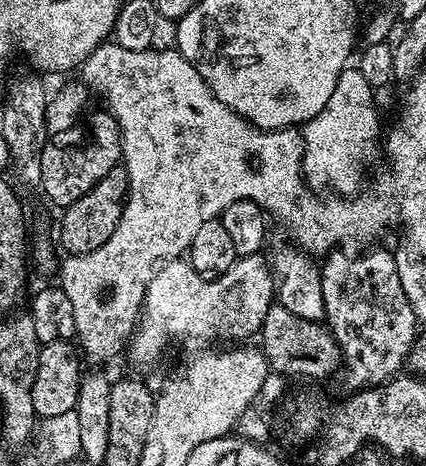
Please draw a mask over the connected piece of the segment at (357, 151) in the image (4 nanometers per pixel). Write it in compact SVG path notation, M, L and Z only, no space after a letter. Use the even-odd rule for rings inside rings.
M347 67L342 70L340 79L336 79L336 87L332 87L332 95L328 98L328 103L324 103L324 111L301 126L304 143L302 175L311 189L333 191L338 195L354 195L363 188L362 176L366 173L366 164L374 157L374 140L378 137L378 109L374 106L374 97L376 90L368 83L368 79L364 79L361 71L357 67Z

